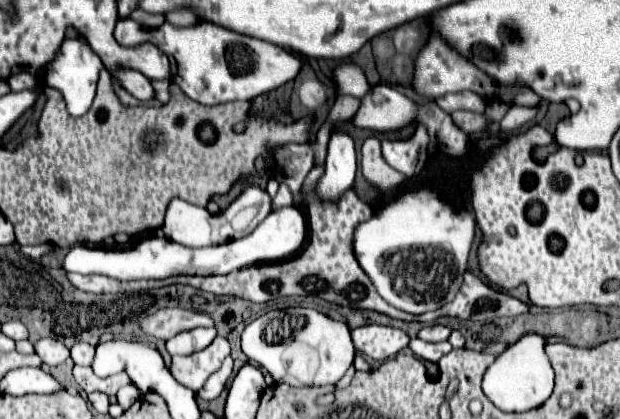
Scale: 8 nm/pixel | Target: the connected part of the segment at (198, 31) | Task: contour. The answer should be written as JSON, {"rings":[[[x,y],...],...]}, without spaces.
{"rings":[[[123,20],[117,22],[115,40],[121,46],[139,46],[143,42],[159,46],[171,60],[171,82],[177,84],[191,100],[207,106],[231,100],[251,100],[293,80],[301,68],[301,60],[283,48],[229,32],[211,22],[195,26],[173,26],[165,22],[161,28],[151,32],[133,20]]]}

